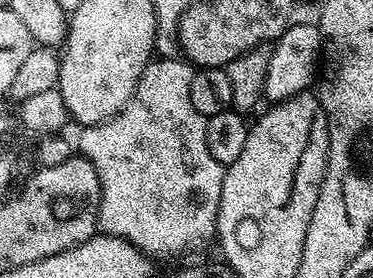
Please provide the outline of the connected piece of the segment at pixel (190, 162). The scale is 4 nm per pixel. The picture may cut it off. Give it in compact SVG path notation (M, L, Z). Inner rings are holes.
M157 56L149 61L147 67L142 71L138 79L138 87L134 87L134 95L122 107L118 115L114 115L109 121L103 121L97 125L90 125L79 130L80 149L79 156L85 157L98 171L100 180L100 223L99 228L107 236L121 237L142 252L151 255L153 258L172 257L175 253L184 253L187 249L196 249L207 237L211 238L216 231L216 216L218 215L218 203L222 199L222 179L224 178L225 166L210 155L210 147L206 147L206 127L208 118L202 116L198 111L194 111L194 102L190 100L190 83L194 80L196 69L191 61L175 57Z

